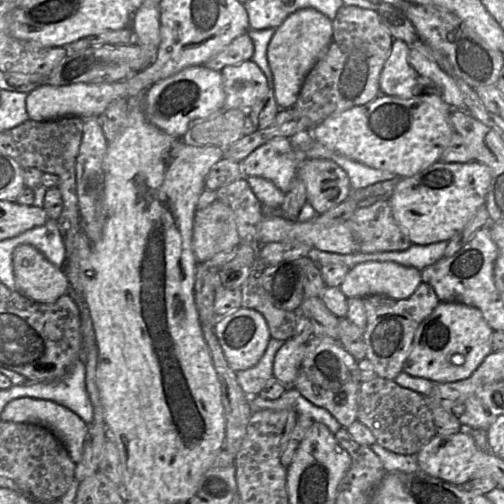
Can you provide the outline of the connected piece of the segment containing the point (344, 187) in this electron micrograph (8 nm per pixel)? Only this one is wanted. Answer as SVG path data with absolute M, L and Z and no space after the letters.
M329 159L303 160L298 167L298 177L305 185L307 202L318 215L349 198L353 191L347 173Z

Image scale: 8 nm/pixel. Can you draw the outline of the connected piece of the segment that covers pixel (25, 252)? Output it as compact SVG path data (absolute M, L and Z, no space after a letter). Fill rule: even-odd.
M30 244L15 249L13 272L17 290L34 301L53 303L70 291L64 268L55 266Z

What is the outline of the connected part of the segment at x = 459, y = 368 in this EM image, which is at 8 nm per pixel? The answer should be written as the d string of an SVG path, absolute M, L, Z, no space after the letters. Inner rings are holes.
M440 302L417 328L402 371L434 383L456 382L469 378L492 353L493 333L479 309L460 303Z

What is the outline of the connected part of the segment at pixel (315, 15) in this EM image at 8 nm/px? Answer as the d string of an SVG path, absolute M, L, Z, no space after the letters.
M312 8L290 14L275 29L267 48L267 60L273 76L272 90L280 109L288 109L295 105L305 77L326 53L332 34L332 20Z

